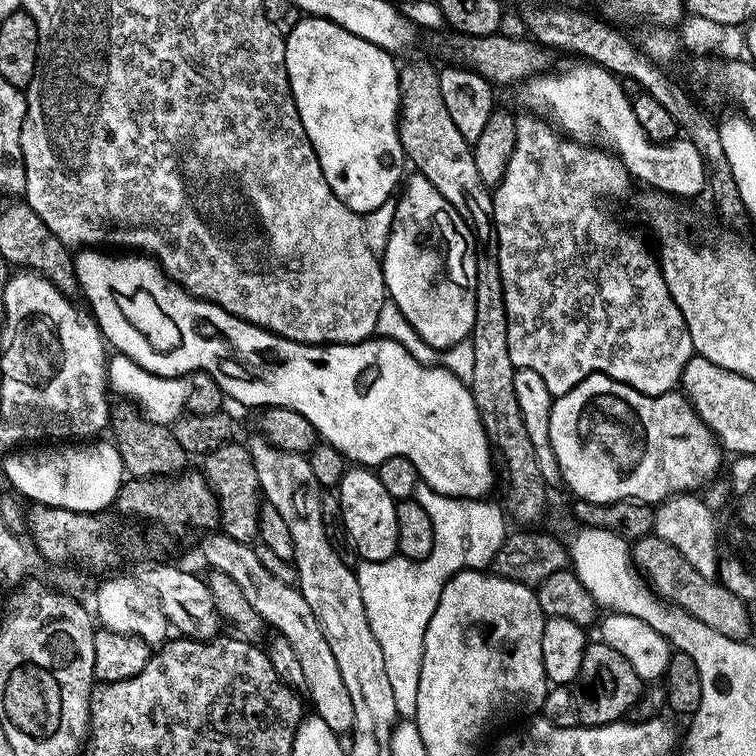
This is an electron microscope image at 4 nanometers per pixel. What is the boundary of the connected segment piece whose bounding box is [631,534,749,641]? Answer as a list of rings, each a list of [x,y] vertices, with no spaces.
[[[649,534],[631,545],[632,562],[642,573],[643,579],[652,585],[656,595],[661,596],[669,604],[676,604],[682,610],[689,612],[698,622],[706,622],[718,634],[726,634],[731,640],[747,641],[748,608],[749,605],[736,595],[719,579],[703,576],[674,550],[670,542],[660,536]]]

